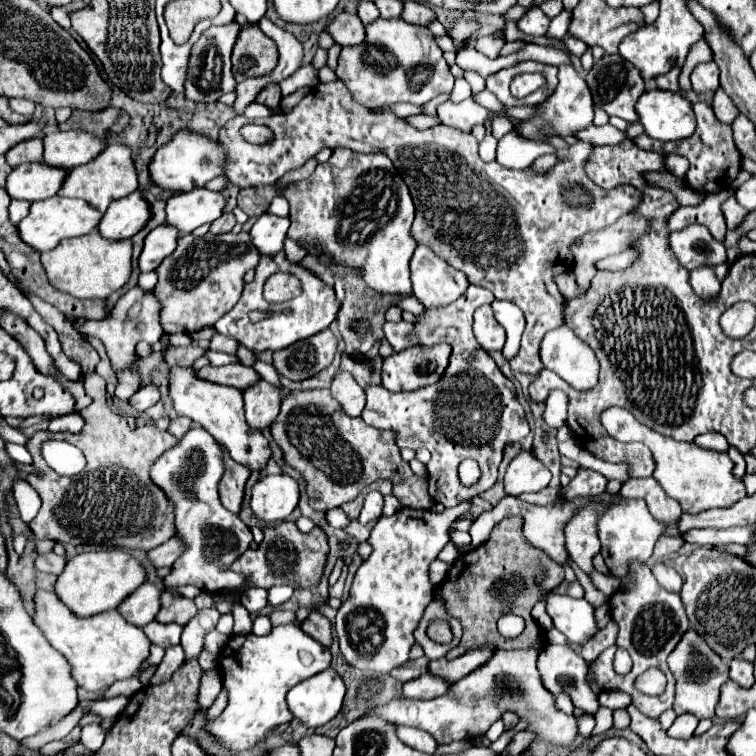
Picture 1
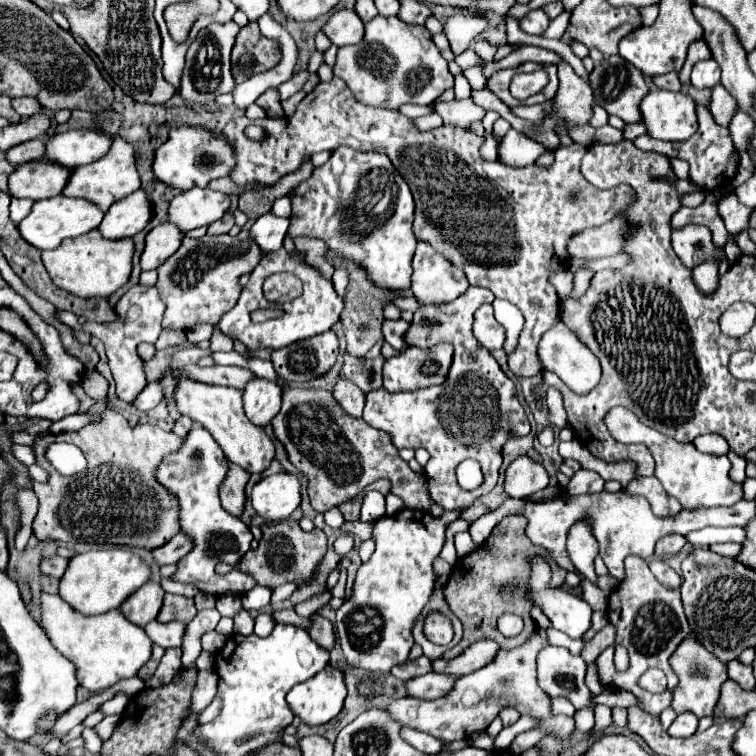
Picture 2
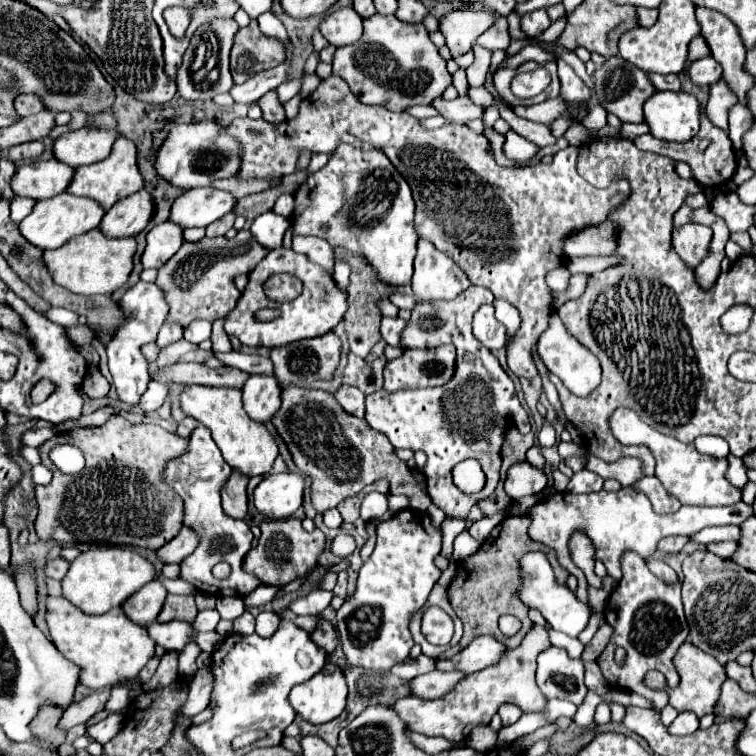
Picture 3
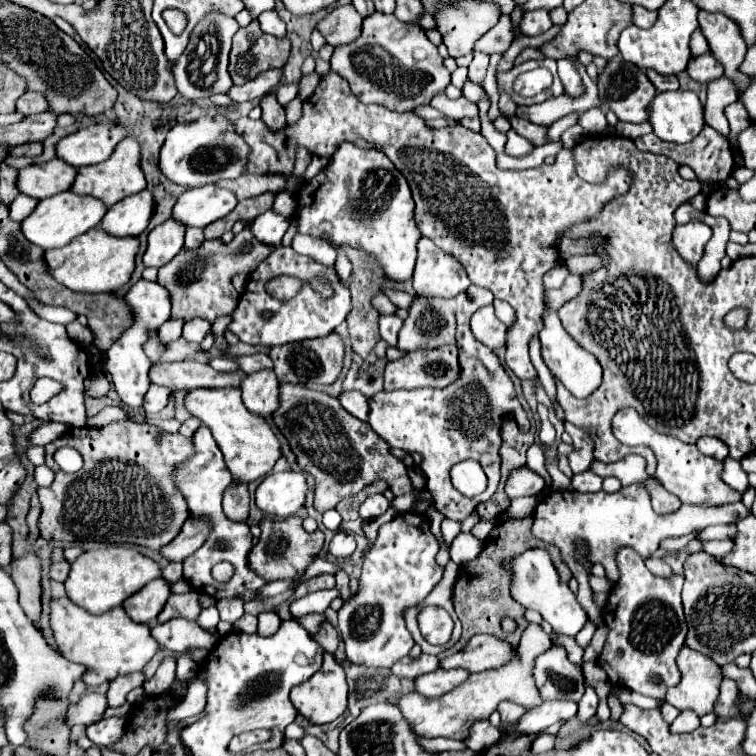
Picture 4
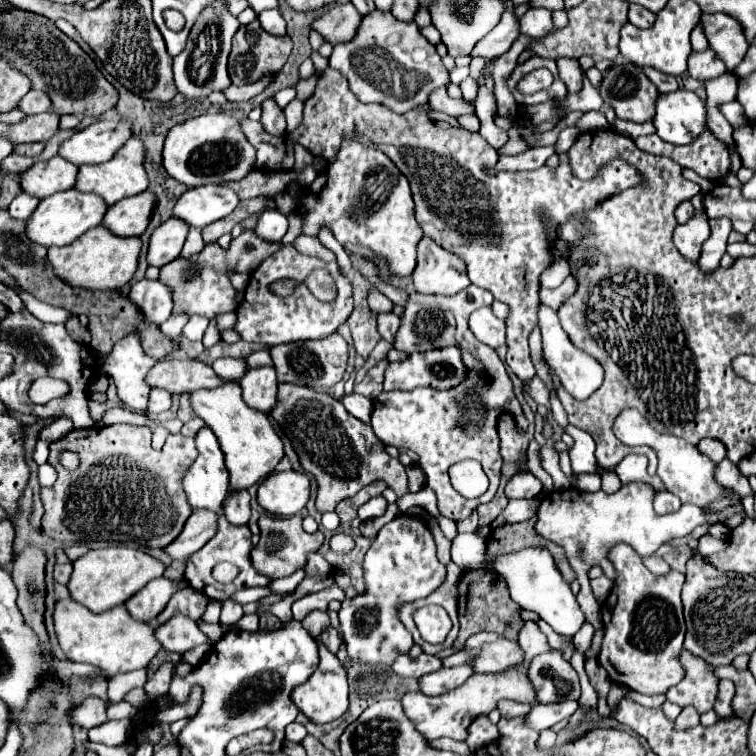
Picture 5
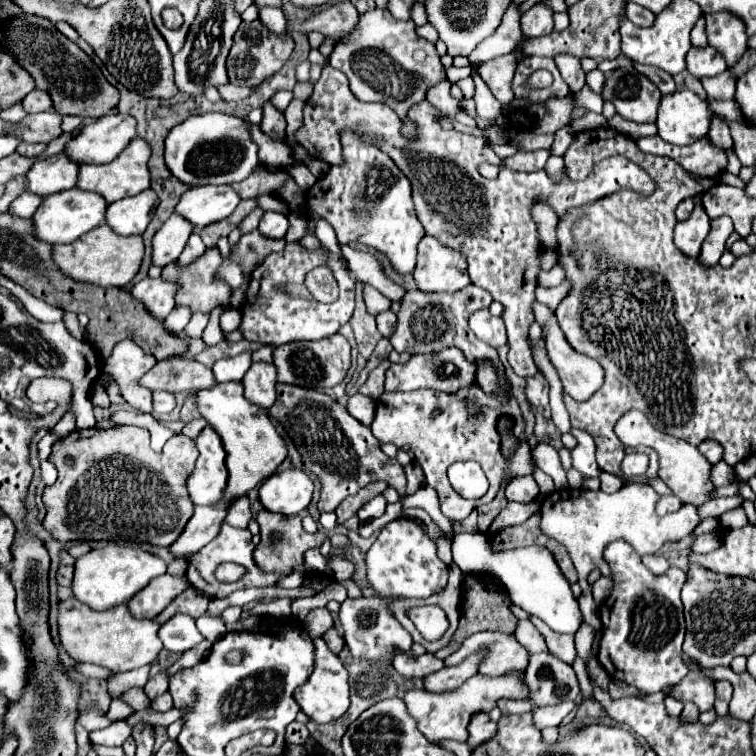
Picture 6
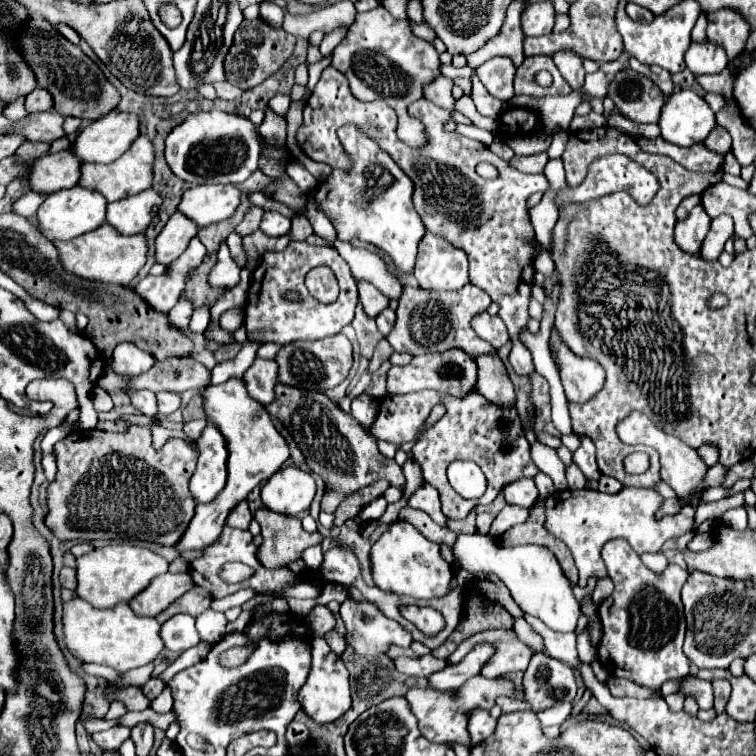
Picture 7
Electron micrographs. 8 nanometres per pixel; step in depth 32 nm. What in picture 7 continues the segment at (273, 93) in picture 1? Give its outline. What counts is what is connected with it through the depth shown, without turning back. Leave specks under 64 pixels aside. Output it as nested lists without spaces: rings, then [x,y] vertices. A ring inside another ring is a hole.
[[[270,108],[264,110],[264,122],[258,126],[258,132],[266,138],[266,142],[286,146],[286,120]]]

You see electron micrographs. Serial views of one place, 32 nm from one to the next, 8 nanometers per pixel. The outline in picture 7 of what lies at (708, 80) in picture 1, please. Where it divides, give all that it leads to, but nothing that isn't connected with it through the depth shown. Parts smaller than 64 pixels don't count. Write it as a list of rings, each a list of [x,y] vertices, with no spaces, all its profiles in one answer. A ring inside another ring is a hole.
[[[704,42],[704,44],[690,44],[686,52],[686,66],[694,76],[718,74],[728,66],[728,60],[720,46]]]

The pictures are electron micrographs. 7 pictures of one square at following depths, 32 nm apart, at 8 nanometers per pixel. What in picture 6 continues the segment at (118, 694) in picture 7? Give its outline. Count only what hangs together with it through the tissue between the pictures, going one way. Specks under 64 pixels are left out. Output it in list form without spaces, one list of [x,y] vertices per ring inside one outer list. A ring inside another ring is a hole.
[[[132,688],[132,690],[128,690],[128,692],[122,696],[122,700],[128,702],[134,710],[146,710],[146,708],[150,706],[150,700],[148,700],[148,696],[144,694],[142,688]]]

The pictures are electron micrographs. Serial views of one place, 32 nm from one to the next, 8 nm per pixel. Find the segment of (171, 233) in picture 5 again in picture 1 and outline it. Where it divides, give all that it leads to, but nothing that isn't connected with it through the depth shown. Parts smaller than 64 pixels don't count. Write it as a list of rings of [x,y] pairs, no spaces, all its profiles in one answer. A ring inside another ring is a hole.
[[[162,224],[156,230],[152,230],[146,238],[144,238],[144,248],[142,254],[138,258],[138,268],[140,272],[152,272],[160,266],[160,262],[174,252],[176,248],[176,238],[178,238],[178,230]]]

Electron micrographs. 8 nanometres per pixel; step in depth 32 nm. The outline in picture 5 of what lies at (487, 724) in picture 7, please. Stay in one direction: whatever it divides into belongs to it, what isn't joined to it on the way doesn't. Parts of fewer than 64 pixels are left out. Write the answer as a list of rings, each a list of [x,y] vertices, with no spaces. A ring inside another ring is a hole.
[[[480,716],[468,728],[466,744],[472,752],[476,752],[476,750],[484,748],[484,744],[492,744],[492,740],[496,740],[496,736],[498,736],[498,728],[486,716]]]

